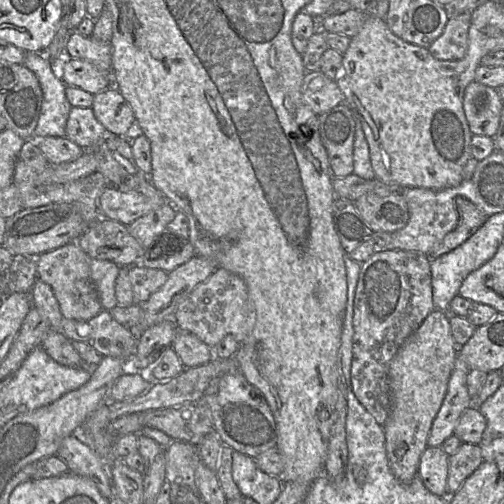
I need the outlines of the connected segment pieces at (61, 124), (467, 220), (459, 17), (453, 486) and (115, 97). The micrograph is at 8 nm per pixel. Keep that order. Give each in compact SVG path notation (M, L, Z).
M26 52L22 63L31 70L42 90L43 101L32 138L66 136L66 124L73 107L65 93L67 85L54 62L40 52Z
M457 198L455 207L459 216L458 225L452 232L448 233L442 242L433 248L429 258L436 259L463 244L471 237L488 219L469 200Z
M472 13L450 14L443 33L428 47L438 60L462 60L468 48Z
M462 443L457 452L449 456L448 497L461 487L483 461L480 446L474 444Z
M109 87L94 95L91 108L96 119L105 127L107 134L133 135L135 130L134 112L115 87Z

